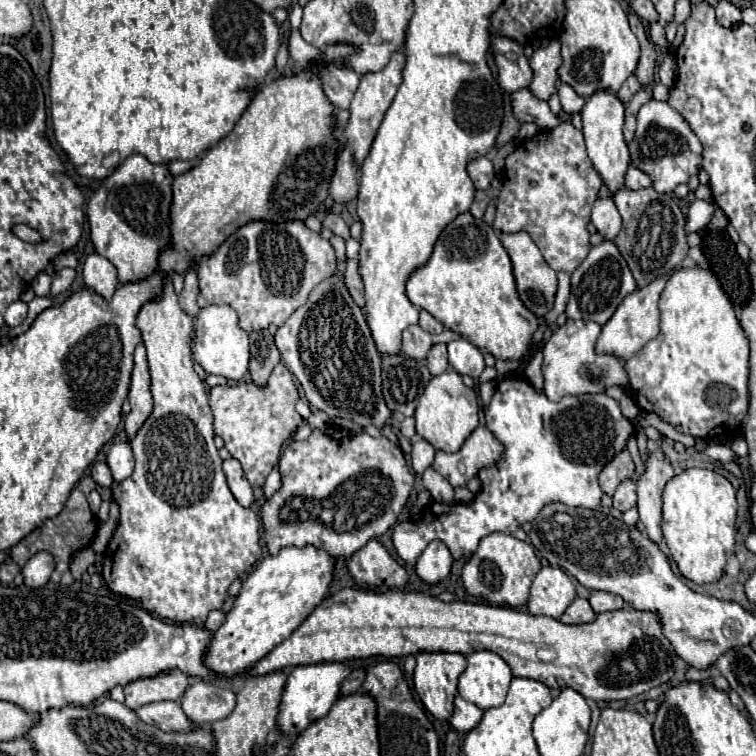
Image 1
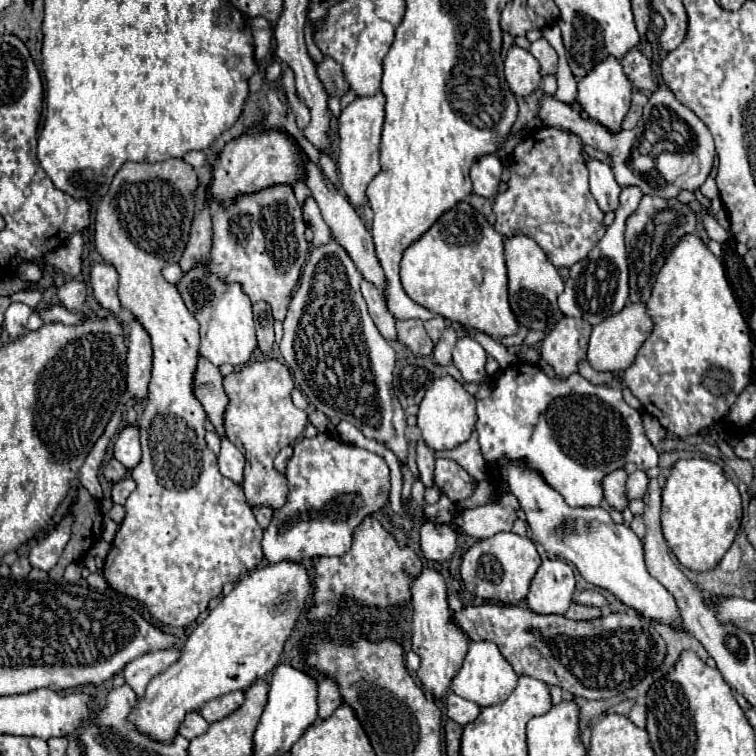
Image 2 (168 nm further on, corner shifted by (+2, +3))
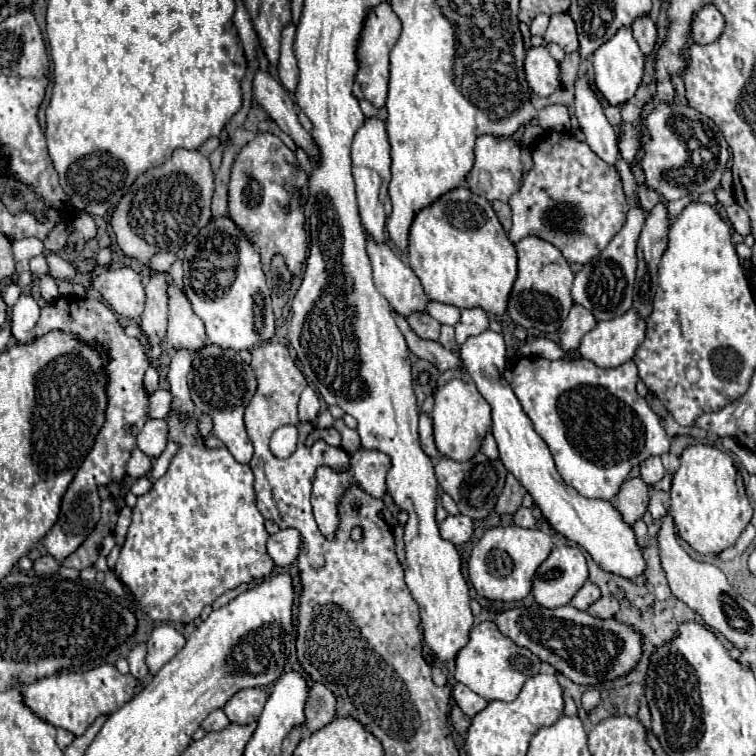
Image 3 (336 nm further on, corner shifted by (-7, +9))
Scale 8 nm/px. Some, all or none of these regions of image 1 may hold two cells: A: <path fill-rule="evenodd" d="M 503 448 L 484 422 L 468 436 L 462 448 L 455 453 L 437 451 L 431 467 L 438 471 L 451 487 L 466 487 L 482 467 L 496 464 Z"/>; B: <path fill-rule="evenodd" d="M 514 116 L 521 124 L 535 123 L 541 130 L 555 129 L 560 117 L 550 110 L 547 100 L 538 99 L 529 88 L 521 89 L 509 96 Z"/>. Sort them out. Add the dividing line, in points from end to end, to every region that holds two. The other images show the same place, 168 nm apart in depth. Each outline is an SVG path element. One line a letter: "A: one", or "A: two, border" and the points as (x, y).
A: one
B: one

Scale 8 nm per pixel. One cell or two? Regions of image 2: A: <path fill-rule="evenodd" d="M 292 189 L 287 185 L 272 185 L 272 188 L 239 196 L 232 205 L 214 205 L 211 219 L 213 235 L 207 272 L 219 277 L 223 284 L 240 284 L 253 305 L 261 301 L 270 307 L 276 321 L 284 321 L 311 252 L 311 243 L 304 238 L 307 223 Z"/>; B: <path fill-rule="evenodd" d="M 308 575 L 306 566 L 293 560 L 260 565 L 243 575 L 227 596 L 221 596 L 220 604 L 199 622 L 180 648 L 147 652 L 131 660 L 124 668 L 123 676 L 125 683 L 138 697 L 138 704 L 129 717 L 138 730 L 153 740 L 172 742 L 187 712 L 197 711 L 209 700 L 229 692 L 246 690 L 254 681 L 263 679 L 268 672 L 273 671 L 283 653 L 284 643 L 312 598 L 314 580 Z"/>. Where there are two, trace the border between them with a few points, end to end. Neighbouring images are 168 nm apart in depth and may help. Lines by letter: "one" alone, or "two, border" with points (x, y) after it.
A: one
B: two, border (180, 648), (179, 658), (161, 671), (147, 685), (143, 695), (138, 699)

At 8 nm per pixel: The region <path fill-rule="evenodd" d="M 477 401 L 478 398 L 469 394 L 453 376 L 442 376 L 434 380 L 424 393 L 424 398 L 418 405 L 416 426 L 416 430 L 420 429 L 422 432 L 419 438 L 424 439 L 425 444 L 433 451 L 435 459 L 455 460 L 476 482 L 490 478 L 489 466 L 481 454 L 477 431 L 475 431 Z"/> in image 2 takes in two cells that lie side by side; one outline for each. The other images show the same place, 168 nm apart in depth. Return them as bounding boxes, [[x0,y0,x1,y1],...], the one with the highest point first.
[[416,375,478,451],[433,431,490,482]]

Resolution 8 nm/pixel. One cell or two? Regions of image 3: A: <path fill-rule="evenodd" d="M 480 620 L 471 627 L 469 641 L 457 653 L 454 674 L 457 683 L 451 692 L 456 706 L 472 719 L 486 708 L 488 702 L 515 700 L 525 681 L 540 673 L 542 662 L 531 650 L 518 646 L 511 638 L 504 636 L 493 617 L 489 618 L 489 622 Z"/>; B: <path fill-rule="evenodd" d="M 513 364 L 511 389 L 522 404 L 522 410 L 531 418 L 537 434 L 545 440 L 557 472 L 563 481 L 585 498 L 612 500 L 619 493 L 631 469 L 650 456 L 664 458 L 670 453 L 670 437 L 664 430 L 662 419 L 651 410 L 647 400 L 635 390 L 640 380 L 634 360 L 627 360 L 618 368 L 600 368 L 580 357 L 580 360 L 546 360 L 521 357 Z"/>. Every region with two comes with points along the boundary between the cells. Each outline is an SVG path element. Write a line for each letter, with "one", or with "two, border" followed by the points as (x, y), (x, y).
A: two, border (457, 683), (464, 683), (472, 691), (488, 701)
B: one

